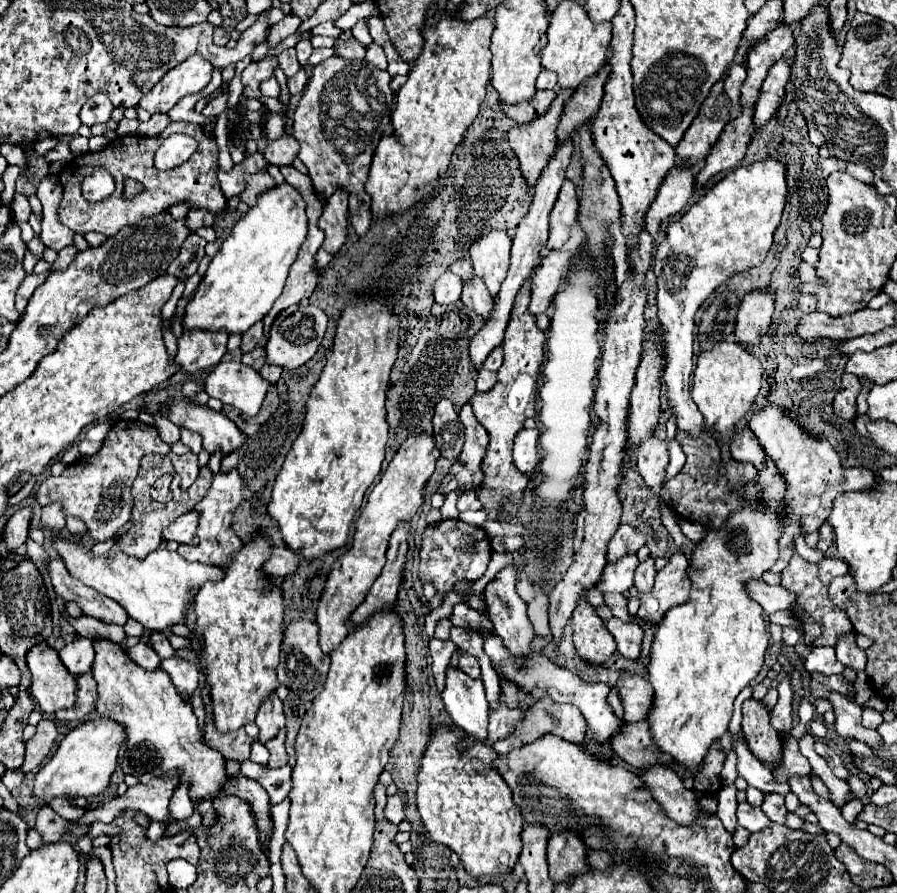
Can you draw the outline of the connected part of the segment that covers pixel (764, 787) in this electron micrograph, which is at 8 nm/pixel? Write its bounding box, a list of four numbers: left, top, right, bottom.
[729,688,789,794]

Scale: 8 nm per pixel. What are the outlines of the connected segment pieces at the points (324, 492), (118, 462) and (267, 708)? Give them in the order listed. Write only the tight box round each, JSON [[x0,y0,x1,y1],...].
[[267,298,401,560],[35,420,199,542],[255,692,285,742]]

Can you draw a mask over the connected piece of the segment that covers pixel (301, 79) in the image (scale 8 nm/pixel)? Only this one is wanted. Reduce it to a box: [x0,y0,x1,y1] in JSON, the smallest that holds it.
[289,70,309,94]

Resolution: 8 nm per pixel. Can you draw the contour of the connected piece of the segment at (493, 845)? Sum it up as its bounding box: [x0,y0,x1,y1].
[417,726,523,876]

